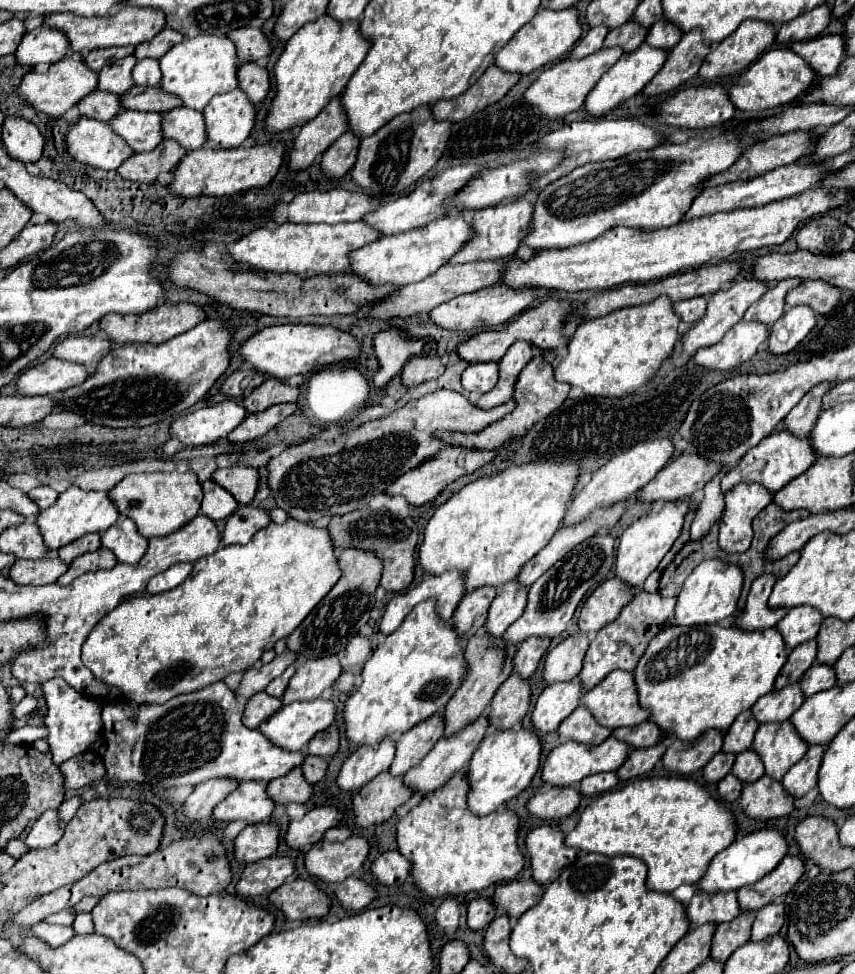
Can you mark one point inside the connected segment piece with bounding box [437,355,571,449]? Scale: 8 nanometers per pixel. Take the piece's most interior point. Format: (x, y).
(537, 392)

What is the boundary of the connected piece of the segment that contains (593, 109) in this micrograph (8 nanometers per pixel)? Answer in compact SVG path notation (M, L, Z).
M641 45L639 49L635 49L633 53L625 53L619 57L619 61L597 81L597 85L589 91L585 103L583 103L583 109L587 115L591 117L603 117L607 115L609 111L613 111L615 107L619 107L621 103L625 103L627 99L635 97L653 77L655 73L663 67L665 63L665 57L667 57L667 51L663 49L655 49L655 47L649 47L649 45Z

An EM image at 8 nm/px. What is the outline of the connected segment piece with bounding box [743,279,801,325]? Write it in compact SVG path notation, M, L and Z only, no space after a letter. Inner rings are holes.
M785 279L785 281L775 283L759 301L755 301L747 309L743 321L761 321L761 323L773 325L785 313L785 295L787 295L787 291L797 287L799 283L801 283L801 279Z

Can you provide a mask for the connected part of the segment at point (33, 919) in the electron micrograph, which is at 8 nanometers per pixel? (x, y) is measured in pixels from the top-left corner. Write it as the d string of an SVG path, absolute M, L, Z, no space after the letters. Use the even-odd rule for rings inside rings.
M205 833L203 837L191 837L191 839L179 839L173 841L169 847L159 849L151 855L139 857L139 855L127 855L113 859L109 863L101 863L97 869L93 869L89 875L85 875L81 881L73 885L65 885L53 893L47 893L45 897L39 897L37 901L23 907L19 913L15 913L11 919L21 925L23 929L29 929L29 925L43 921L47 915L57 913L65 907L73 907L83 897L105 897L107 893L117 891L133 891L133 889L167 889L167 887L179 887L197 895L213 895L223 891L231 881L231 867L229 867L229 855L227 849L221 845L221 841L213 833Z

